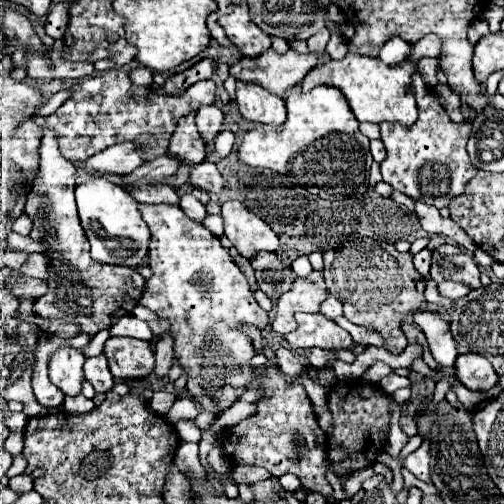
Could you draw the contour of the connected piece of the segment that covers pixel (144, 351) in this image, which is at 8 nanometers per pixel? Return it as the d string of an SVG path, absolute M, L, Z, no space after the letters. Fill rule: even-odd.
M111 336L105 344L105 356L115 378L145 378L155 366L151 342L137 338Z

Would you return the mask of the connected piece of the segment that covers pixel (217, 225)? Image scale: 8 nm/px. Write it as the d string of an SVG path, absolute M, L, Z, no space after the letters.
M206 215L203 224L217 237L224 235L224 222L221 215Z

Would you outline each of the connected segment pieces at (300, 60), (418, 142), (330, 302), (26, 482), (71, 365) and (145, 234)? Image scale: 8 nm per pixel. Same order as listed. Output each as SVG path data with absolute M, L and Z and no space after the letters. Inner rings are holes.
M269 48L257 58L241 58L231 66L231 74L245 82L257 82L273 94L283 96L291 86L299 84L311 68L329 60L331 58L327 52L309 50L307 54L299 54L297 50L289 48L285 54L279 54Z
M415 70L413 78L411 78L411 90L415 94L415 100L417 100L417 108L419 108L419 120L411 126L401 126L399 122L383 122L379 124L381 126L381 140L385 144L385 150L387 150L387 158L381 162L381 174L383 174L383 180L387 184L391 184L395 190L415 198L415 200L421 200L429 206L435 206L435 208L445 208L449 206L451 198L453 196L459 196L463 194L467 182L477 174L477 168L473 166L469 154L467 154L467 140L471 136L471 122L463 122L463 124L457 124L449 118L447 110L439 104L437 100L437 94L423 82L419 70ZM431 162L437 162L437 164L443 164L449 168L451 172L451 180L449 184L453 188L441 188L441 184L435 184L435 182L429 182L427 176L427 168Z
M329 294L329 296L325 298L325 302L321 304L321 314L327 316L329 320L335 320L337 316L343 314L343 312L341 312L341 302L339 302L337 298L333 298L333 294Z
M21 474L21 476L15 476L15 478L9 480L9 488L15 490L15 492L19 492L19 494L23 494L23 492L33 490L31 482L33 482L33 478L29 478L27 474Z
M59 346L49 360L49 378L63 390L63 394L75 396L81 392L85 356L73 346Z
M89 176L75 186L75 198L79 206L81 226L91 242L91 258L101 264L117 264L139 268L147 260L149 252L149 226L143 222L137 200L133 200L119 184L109 182L103 176Z

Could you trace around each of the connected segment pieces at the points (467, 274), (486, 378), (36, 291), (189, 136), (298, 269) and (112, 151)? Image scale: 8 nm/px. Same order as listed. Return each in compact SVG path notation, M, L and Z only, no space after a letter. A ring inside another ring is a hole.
M431 250L431 272L429 276L433 280L457 280L465 282L471 288L479 288L479 266L469 254L457 254L457 256L443 256L435 250Z
M473 352L457 356L455 372L457 372L459 380L463 382L463 386L467 386L469 390L475 390L475 392L485 392L485 390L493 388L497 382L497 374L495 374L489 358L481 356L481 354L473 354Z
M21 276L17 278L17 284L13 288L13 294L17 298L21 296L31 296L31 298L41 298L43 294L47 292L47 282L45 280L37 280L37 278L27 278L27 276Z
M195 112L187 114L185 118L181 118L181 122L177 122L169 142L169 152L183 164L197 164L205 160L205 144L197 134Z
M299 256L299 258L291 264L291 268L293 268L293 272L299 274L299 276L307 276L307 274L313 270L313 268L311 268L311 262L309 262L307 256Z
M125 142L125 144L115 144L105 148L103 152L91 156L85 162L85 168L89 174L93 172L113 172L113 174L129 174L133 172L137 166L141 166L143 154L147 152L145 146L139 146L135 142Z

